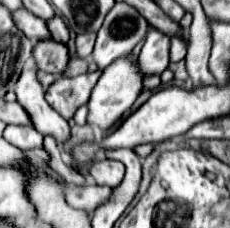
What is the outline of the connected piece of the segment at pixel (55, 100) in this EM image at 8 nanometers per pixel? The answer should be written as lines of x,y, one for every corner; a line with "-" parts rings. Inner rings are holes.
100,70
82,74
76,78
58,78
46,90
46,100
60,116
70,120
74,116
74,112
82,104
86,104
86,100
90,100
92,88
96,86
98,78
100,78

